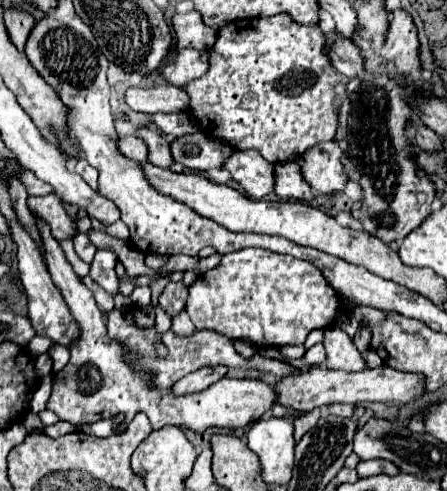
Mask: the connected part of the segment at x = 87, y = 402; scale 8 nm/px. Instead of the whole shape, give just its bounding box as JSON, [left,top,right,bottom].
[38,222,276,432]

